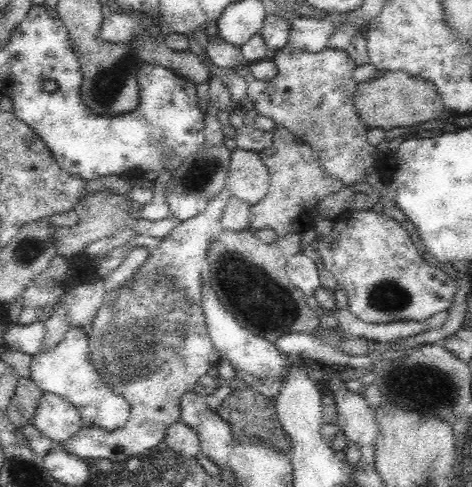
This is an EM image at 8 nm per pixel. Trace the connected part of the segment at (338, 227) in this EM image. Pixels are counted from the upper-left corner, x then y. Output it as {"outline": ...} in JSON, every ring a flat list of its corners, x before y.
{"outline":[[345,209,334,219,333,230,327,236,317,237,313,243,323,261,323,266,337,280,338,288,347,291,351,314,367,323,393,320,425,321,450,308,456,293,455,280,442,268,425,261,425,255,415,247,409,233,395,219,372,209]]}

